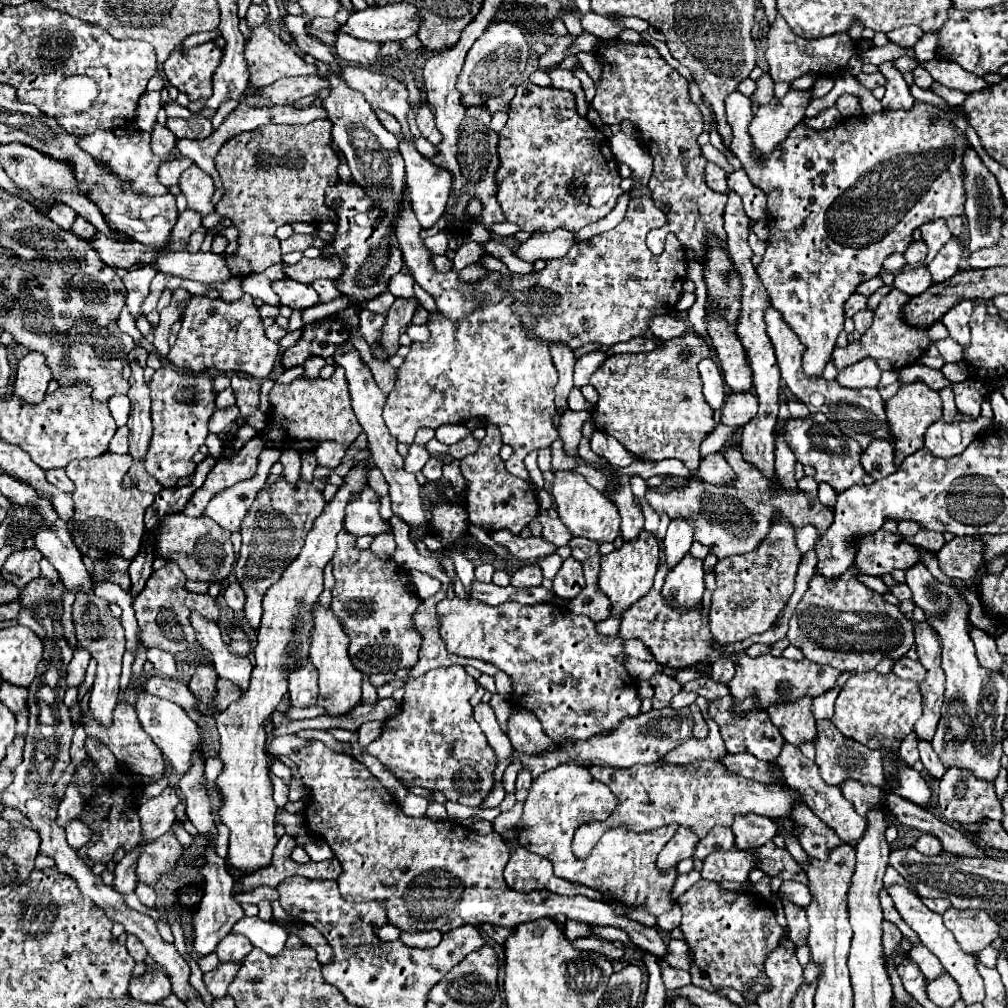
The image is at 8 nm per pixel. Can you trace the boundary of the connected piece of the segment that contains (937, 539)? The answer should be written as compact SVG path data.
M919 531L916 535L911 537L902 537L903 541L909 542L913 545L919 545L919 547L927 547L929 551L939 551L945 543L943 535L941 533L935 533L935 531Z

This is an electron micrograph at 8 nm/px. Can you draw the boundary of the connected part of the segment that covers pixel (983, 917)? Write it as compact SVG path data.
M947 909L943 913L947 929L955 935L965 953L977 955L999 937L999 923L979 909Z

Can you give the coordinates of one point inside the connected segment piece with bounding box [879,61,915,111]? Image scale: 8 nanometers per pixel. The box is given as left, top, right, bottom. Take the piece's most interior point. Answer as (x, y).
(898, 96)

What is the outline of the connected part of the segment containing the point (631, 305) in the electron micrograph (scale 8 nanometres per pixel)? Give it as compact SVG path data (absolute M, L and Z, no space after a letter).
M405 197L403 211L397 217L395 235L397 235L399 247L403 251L403 259L411 267L415 281L435 299L439 311L445 317L449 317L451 321L459 321L459 319L467 317L469 313L475 311L475 307L497 305L505 295L511 295L515 299L511 309L519 315L521 327L525 329L527 337L535 337L547 345L563 343L563 345L569 345L571 349L577 349L587 343L599 343L599 345L611 347L619 341L629 341L631 337L641 337L649 329L651 317L669 315L675 309L675 303L681 297L681 285L687 279L685 249L683 249L683 245L679 245L679 239L673 233L667 235L667 247L665 247L663 255L653 255L645 245L647 233L651 229L663 227L663 225L667 225L667 215L659 207L653 205L653 199L635 197L629 203L625 219L615 229L573 245L565 257L547 261L543 271L533 271L533 273L525 273L525 275L513 273L511 277L505 277L499 271L489 271L483 279L473 281L473 283L459 281L459 273L455 273L455 271L439 273L431 267L429 251L425 249L425 245L419 237L421 225L419 225L415 213L411 211L409 197Z

